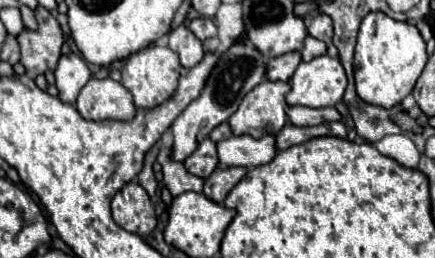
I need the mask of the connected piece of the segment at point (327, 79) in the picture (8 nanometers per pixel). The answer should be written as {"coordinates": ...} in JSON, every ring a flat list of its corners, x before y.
{"coordinates":[[323,54,313,58,311,62,301,62,289,84,289,106,327,108,335,106,343,98,347,78,341,62]]}

